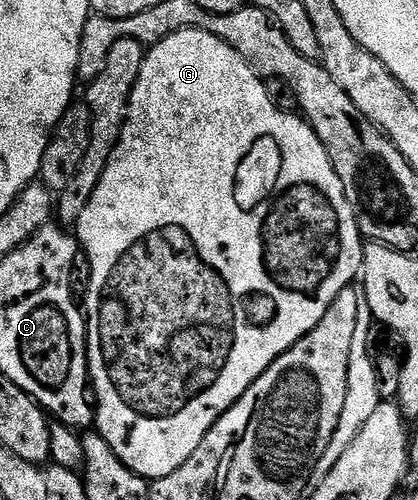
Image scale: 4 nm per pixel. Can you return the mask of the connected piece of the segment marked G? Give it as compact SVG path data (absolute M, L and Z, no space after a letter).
M183 29L177 33L171 33L166 39L162 39L157 45L151 46L145 52L142 71L138 75L138 83L134 87L132 98L128 104L128 122L124 125L122 135L114 147L114 155L110 155L110 163L106 163L106 171L102 171L102 179L98 179L98 187L94 187L94 195L90 195L90 203L86 203L86 211L82 211L80 222L74 227L74 233L82 246L83 256L84 253L88 256L88 269L92 272L88 277L86 324L88 327L88 376L90 389L94 394L94 425L100 436L106 439L106 443L114 451L114 455L118 455L120 462L130 471L134 471L139 477L145 479L165 477L178 471L178 467L182 467L182 463L186 463L186 459L190 459L190 455L194 455L194 451L198 451L202 439L216 426L216 420L235 401L242 399L244 392L285 351L294 347L294 343L301 341L307 333L314 331L314 327L318 327L322 315L326 315L326 311L330 311L334 299L338 299L338 295L342 295L342 291L353 284L352 280L355 277L357 280L361 276L364 268L364 246L366 244L356 222L354 211L350 207L350 199L346 199L342 179L338 179L338 175L334 171L334 163L330 163L330 155L326 155L326 147L322 147L322 143L315 131L312 130L311 125L303 116L278 111L278 107L274 107L274 103L270 103L267 84L248 66L246 59L242 59L242 55L238 55L238 51L234 51L234 47L230 47L222 39L218 39L212 33L207 33L201 29Z

